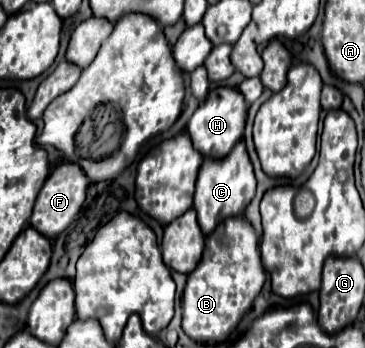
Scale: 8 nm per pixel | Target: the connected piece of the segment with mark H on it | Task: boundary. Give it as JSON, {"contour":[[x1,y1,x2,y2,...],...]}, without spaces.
{"contour":[[217,87,213,91,209,91,209,97,197,107,197,111,193,113,193,117,187,125,187,131,191,135,195,149,199,149,201,155,207,155,213,159,223,159,225,155,231,153,233,145,241,141,245,121,247,121,247,103,245,103,243,95,239,93,239,89]]}

